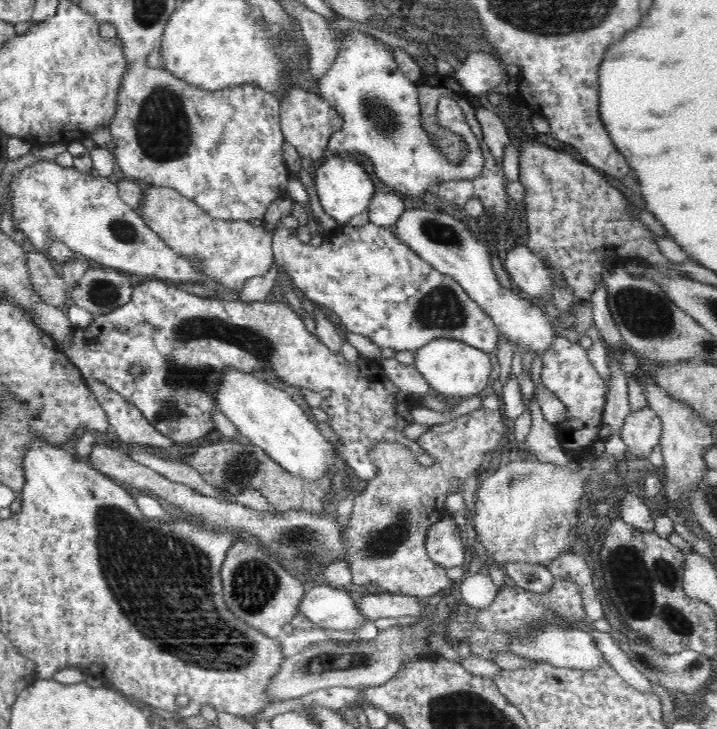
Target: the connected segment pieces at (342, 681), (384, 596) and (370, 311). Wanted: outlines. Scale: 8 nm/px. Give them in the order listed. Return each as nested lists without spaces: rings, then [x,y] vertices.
[[[391,626],[385,630],[379,631],[378,634],[379,635],[374,640],[370,640],[370,641],[365,641],[361,639],[354,641],[336,641],[332,639],[326,639],[325,641],[319,641],[318,643],[311,644],[308,650],[302,650],[302,652],[296,653],[294,654],[294,656],[287,656],[287,660],[283,664],[283,668],[280,670],[279,676],[271,681],[273,682],[273,684],[269,689],[269,696],[273,696],[274,699],[282,700],[286,698],[295,698],[295,697],[298,698],[300,696],[305,696],[306,694],[310,694],[310,692],[316,692],[316,690],[322,690],[324,688],[331,688],[338,686],[344,686],[345,688],[381,686],[382,684],[389,682],[392,678],[395,678],[396,674],[400,672],[402,666],[407,662],[409,657],[420,658],[420,656],[422,655],[422,650],[424,650],[426,638],[421,638],[421,640],[418,640],[417,642],[414,641],[414,639],[419,639],[419,638],[414,638],[412,636],[411,629],[408,629],[404,626]]]
[[[379,591],[364,595],[356,603],[360,607],[360,615],[364,615],[366,620],[374,621],[384,617],[420,617],[425,599],[414,595],[392,594]]]
[[[370,222],[357,227],[345,224],[336,236],[323,238],[320,246],[311,246],[304,244],[291,228],[278,227],[272,233],[275,269],[277,274],[283,272],[290,278],[300,296],[318,302],[319,307],[332,308],[340,318],[341,327],[367,336],[381,349],[416,351],[436,337],[454,337],[487,353],[494,350],[499,329],[488,314],[468,296],[459,281],[410,255],[408,247],[393,235],[394,228],[396,225],[378,226]]]

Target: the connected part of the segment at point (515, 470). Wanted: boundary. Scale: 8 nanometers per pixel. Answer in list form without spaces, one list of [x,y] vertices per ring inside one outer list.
[[[612,454],[594,456],[593,461],[572,464],[560,468],[555,464],[542,464],[541,462],[512,461],[490,473],[487,473],[478,490],[476,507],[476,530],[482,546],[488,550],[490,558],[504,564],[508,560],[518,562],[532,562],[532,564],[546,564],[563,552],[571,551],[574,536],[570,528],[578,524],[576,508],[580,508],[580,498],[584,496],[584,485],[589,478],[598,478],[611,470],[611,462],[618,462]]]

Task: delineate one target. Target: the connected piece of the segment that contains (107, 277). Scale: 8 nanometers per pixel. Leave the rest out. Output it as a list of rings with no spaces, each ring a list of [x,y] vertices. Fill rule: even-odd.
[[[91,265],[72,290],[74,305],[88,310],[90,314],[104,316],[127,304],[133,287],[128,279],[116,269],[104,269]]]

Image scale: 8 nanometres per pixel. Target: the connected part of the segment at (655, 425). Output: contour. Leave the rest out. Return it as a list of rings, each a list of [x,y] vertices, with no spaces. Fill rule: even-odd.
[[[649,406],[632,411],[621,424],[620,435],[626,443],[630,457],[648,459],[652,450],[659,446],[661,420]]]

